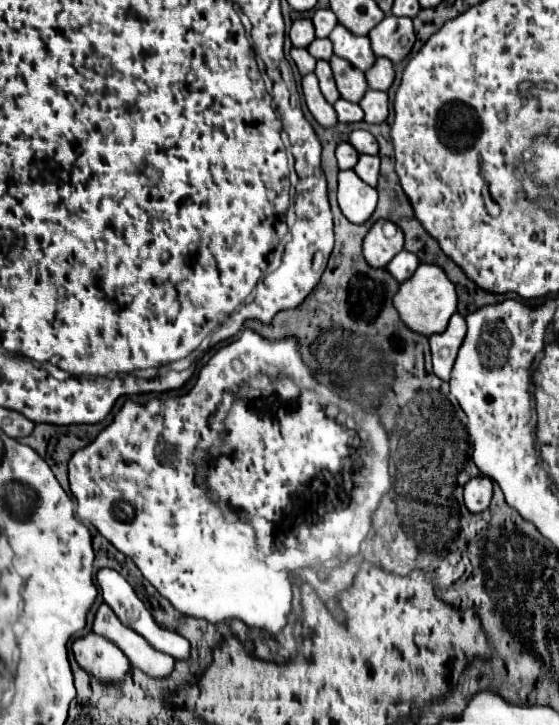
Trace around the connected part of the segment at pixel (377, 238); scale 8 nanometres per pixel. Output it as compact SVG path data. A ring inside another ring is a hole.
M378 220L364 239L364 257L370 267L386 267L390 259L404 249L404 233L398 227L393 236L383 233L383 225L388 220Z

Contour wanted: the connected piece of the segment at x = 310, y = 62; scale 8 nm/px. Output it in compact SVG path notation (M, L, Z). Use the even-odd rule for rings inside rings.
M292 49L290 55L292 55L292 59L296 61L298 71L300 71L302 75L314 71L314 67L316 67L316 59L314 59L306 49Z

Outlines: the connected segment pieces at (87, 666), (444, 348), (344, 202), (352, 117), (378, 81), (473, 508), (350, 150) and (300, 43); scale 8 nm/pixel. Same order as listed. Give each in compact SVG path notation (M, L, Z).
M88 633L86 637L76 639L72 643L72 651L78 665L100 683L122 683L124 675L132 669L128 657L122 655L120 647L96 633Z
M454 313L450 317L446 331L430 337L434 375L440 377L442 381L450 379L450 371L452 371L452 365L456 361L456 353L462 345L464 335L466 335L466 319L460 313Z
M356 171L338 173L338 205L350 223L362 225L370 219L378 203L378 191L368 187Z
M338 99L334 103L334 109L338 113L338 121L340 123L354 123L354 121L362 121L364 119L364 111L356 103L350 103L346 99Z
M378 57L374 67L370 67L366 71L366 81L370 89L378 89L378 91L388 91L394 83L394 65L390 59L386 57Z
M476 477L464 487L464 503L470 513L482 513L492 501L492 481L488 477Z
M340 143L336 149L336 159L338 159L338 167L340 169L354 169L354 165L358 163L358 153L350 143Z
M296 19L290 29L290 41L294 47L308 47L314 41L312 19Z

